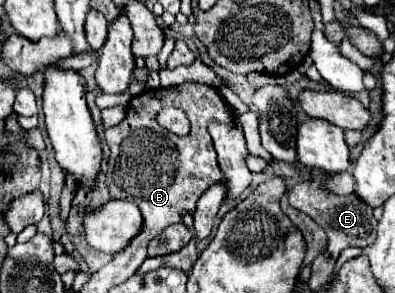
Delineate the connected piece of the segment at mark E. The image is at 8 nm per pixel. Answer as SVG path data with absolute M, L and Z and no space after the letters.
M316 170L312 174L312 180L306 180L306 182L300 182L296 184L290 192L288 192L288 198L290 198L290 204L308 214L316 224L320 224L324 228L324 232L328 234L328 252L338 258L340 252L348 246L356 246L356 248L366 248L370 246L374 240L376 240L376 218L372 214L372 208L366 206L362 200L358 200L354 194L348 194L348 196L336 196L336 194L330 194L326 192L322 186L320 186L320 180L326 176L326 172L322 170Z

